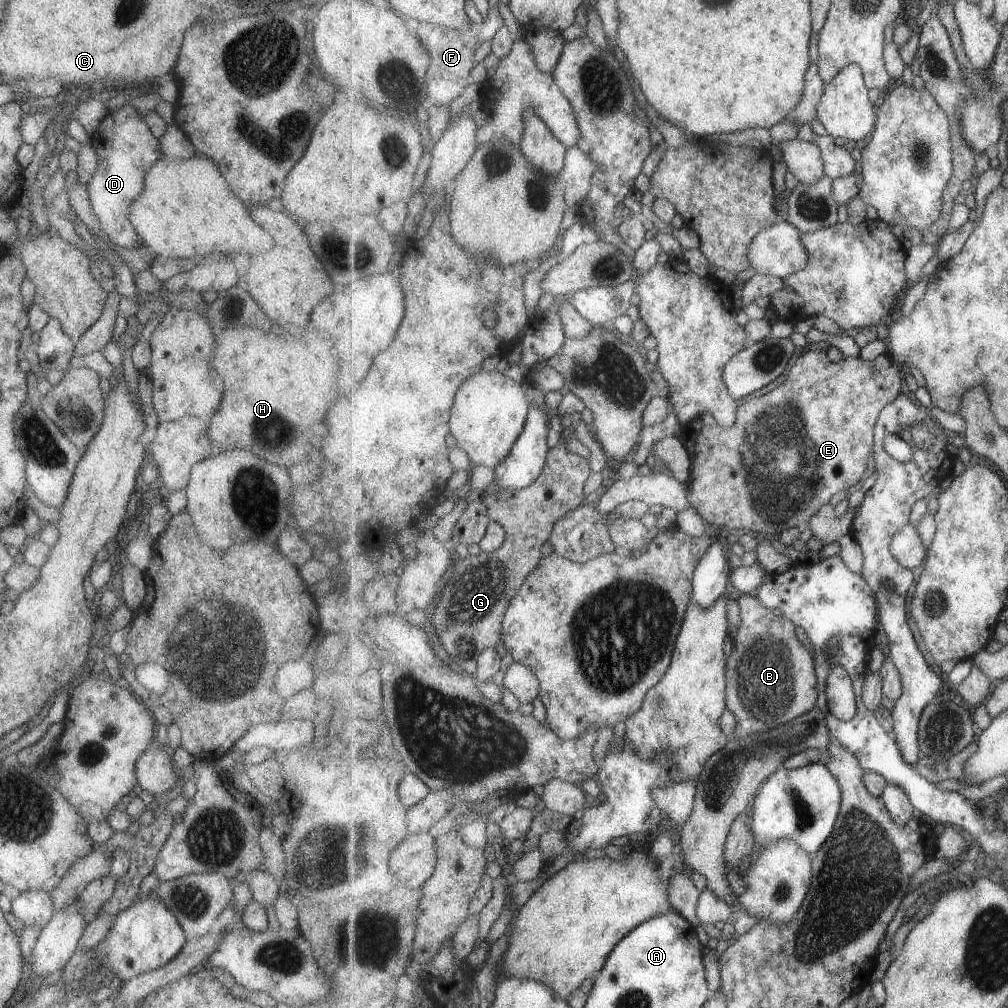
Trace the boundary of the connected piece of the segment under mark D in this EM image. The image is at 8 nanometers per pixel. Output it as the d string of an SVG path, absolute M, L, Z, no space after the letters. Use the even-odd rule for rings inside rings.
M128 103L108 113L101 120L92 139L97 168L86 186L91 212L110 245L125 250L138 248L142 241L127 220L127 208L143 190L143 176L147 168L162 156L159 141L153 137L143 117Z

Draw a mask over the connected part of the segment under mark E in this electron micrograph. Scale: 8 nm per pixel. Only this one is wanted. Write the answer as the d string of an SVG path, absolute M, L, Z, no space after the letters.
M809 350L800 356L789 371L787 379L777 388L771 390L764 396L753 398L741 406L737 410L737 419L735 424L729 429L723 428L718 424L716 417L710 413L704 413L699 418L695 418L692 422L684 424L681 440L690 453L692 475L691 481L688 483L688 500L691 505L702 515L710 527L726 527L738 529L743 534L748 535L748 531L762 534L765 538L779 537L783 532L801 524L811 521L811 518L819 511L819 508L826 506L829 500L841 492L841 490L849 490L855 484L861 482L867 466L869 466L869 456L874 452L875 428L878 424L879 416L891 402L894 402L901 395L903 388L905 369L893 360L889 353L884 353L876 360L864 360L862 357L846 357L839 363L831 361L828 352L823 350Z

